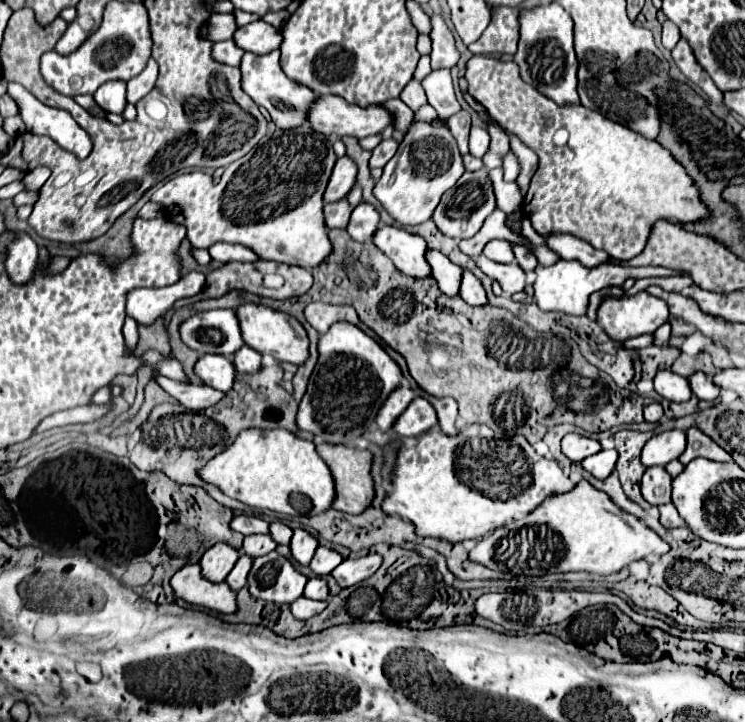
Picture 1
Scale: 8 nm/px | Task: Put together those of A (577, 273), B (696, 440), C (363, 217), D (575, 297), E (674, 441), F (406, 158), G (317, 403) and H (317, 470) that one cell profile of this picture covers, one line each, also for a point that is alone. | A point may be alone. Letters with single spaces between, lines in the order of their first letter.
A D
B
C
E
F
G
H

